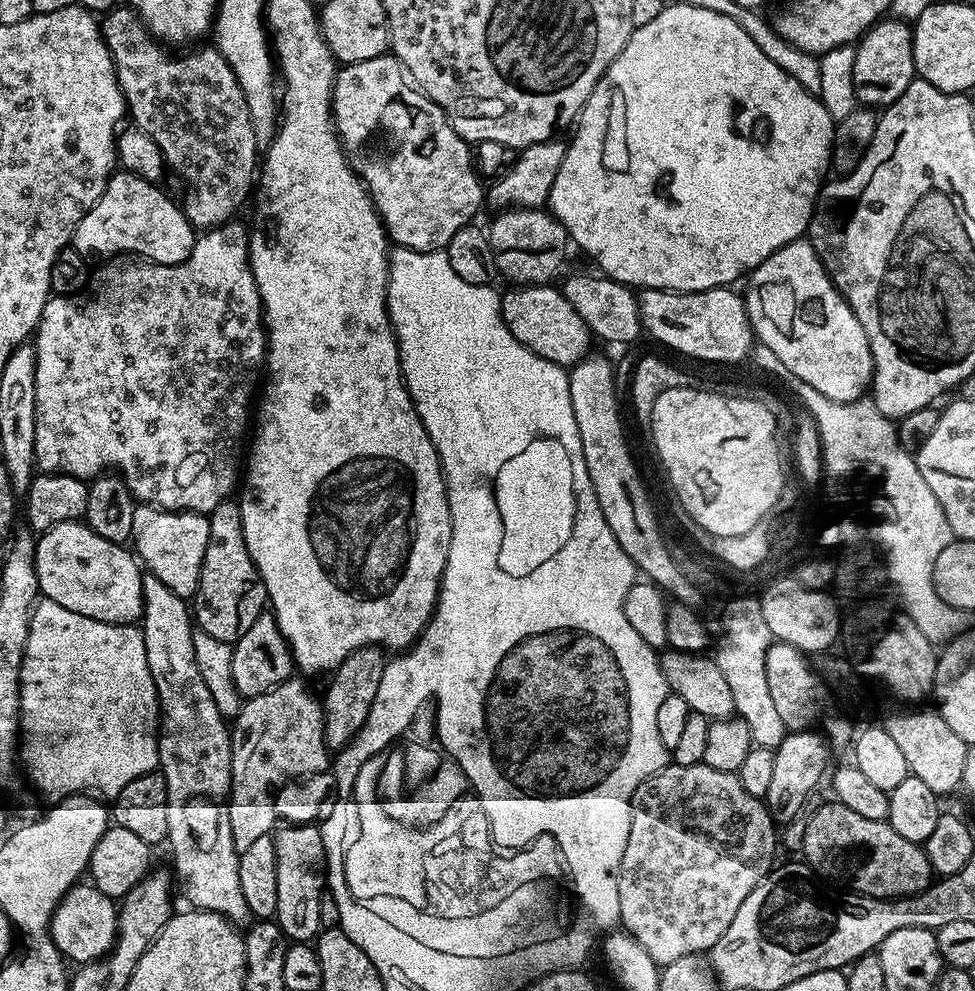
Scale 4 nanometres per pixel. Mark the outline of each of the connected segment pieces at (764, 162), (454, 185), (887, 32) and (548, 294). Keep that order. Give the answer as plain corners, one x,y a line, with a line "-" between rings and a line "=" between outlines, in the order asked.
687,2
669,3
662,10
662,14
658,14
658,18
646,22
646,26
641,28
633,28
632,36
626,42
624,49
616,55
614,62
604,71
604,77
594,86
590,98
584,103
584,109
580,111
578,123
575,125
576,137
573,138
572,144
570,140
567,145
564,161
558,170
558,178
554,178
554,186
548,195
547,207
556,217
556,221
568,232
571,243
575,247
577,244
600,267
599,271
603,275
608,276
611,280
617,280
619,284
627,284
633,290
657,288
667,292
701,292
711,288
732,286
735,285
734,282
739,276
747,277
762,262
766,262
766,258
770,258
770,254
774,254
790,242
801,239
807,233
812,213
816,211
816,201
820,195
821,187
826,180
824,171
826,173
829,171
832,162
833,127
834,121
827,113
826,106
823,105
819,96
805,90
793,76
786,74
786,70
782,70
782,66
770,62
770,58
766,58
766,54
762,54
758,42
754,42
754,38
750,38
750,34
746,34
746,30
742,26
738,26
738,22
734,22
734,18
730,18
726,14
718,14
714,10
702,10
702,6
690,6
=
385,54
378,58
366,58
366,62
354,62
353,64
343,65
337,71
336,81
332,87
332,122
336,125
336,135
340,138
340,144
344,148
344,155
348,158
349,166
355,170
360,181
368,188
372,195
372,201
376,207
376,213
380,216
380,221
384,224
384,231
388,233
389,241
393,245
402,248
412,248
416,252
439,252
447,249
450,238
458,234
458,230
466,224
473,223
476,211
486,200
486,192
480,183
481,177
474,167
474,156
470,151
469,141
464,140
452,129
452,124
448,116
441,110
429,96
425,96
415,84
411,83
409,77
400,61
391,54
=
901,19
877,20
860,37
855,49
853,86
857,105
883,110
898,98
902,98
902,94
906,94
906,86
910,86
910,82
917,79
912,49
912,28
=
548,284
509,287
509,292
505,291
500,298
500,317
524,348
555,364
571,366
589,355
588,347
594,344
594,337
588,323
578,318
578,310
566,302
563,291
552,287

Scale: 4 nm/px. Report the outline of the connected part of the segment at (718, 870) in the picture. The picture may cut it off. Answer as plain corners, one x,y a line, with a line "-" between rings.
670,762
662,770
658,770
650,778
646,778
634,790
632,795
632,809
630,810
630,834
626,838
626,850
622,850
622,862
618,870
618,906
620,907
619,927
632,935
634,942
650,954
650,958
656,965
663,966
674,962
683,956
695,956
707,953
708,949
726,934
726,926
734,922
734,914
738,914
738,906
746,902
746,894
762,882
762,878
771,872
776,856
776,831
772,815
768,813
768,805
763,799
754,794
746,794
746,786
742,786
739,775
726,770
714,770
714,766
706,766
704,763
694,766
682,766

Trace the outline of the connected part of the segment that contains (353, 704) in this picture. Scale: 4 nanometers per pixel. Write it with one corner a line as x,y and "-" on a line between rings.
379,646
354,650
331,673
332,681
322,692
324,706
324,741
330,750
343,750
362,730
366,714
378,694
378,682
382,682
382,670
386,663
385,649

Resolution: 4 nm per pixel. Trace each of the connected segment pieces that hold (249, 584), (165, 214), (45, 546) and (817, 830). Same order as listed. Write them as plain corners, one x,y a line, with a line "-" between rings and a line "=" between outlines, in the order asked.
232,498
223,500
207,517
210,542
206,542
206,558
202,558
202,574
194,597
194,624
210,638
233,645
254,626
254,618
265,612
268,591
250,558
250,550
246,550
239,503
=
123,170
113,171
108,178
108,185
98,198
98,202
78,222
76,233
72,236
71,247
86,258
92,256
108,256
104,258
120,258
125,254
131,254
136,258
143,258
153,264
180,264
186,258
190,258
190,250
196,244
197,229
186,218
183,207
176,204
160,189
159,183
138,178
134,174
=
80,520
62,522
35,541
39,591
58,606
107,624
135,625
144,615
144,576
137,557
124,544
114,544
=
835,802
822,805
805,826
804,856
808,867
821,877
829,881
845,880
851,891
861,896
876,896
879,900
917,895
934,880
932,867
921,845
902,838
902,834
885,821
862,818
862,814
854,814
854,810
846,810
846,806

